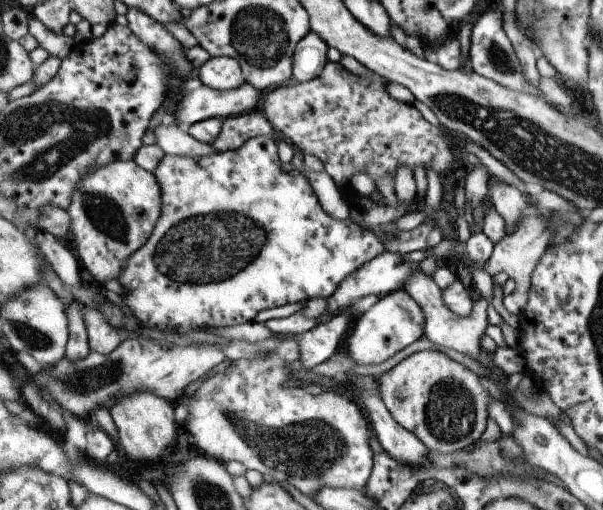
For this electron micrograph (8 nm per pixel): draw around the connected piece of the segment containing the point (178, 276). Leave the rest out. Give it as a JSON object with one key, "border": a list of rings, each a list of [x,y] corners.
{"border":[[[256,136],[247,140],[241,148],[220,152],[207,156],[207,158],[185,158],[182,156],[165,155],[164,159],[153,171],[157,180],[161,184],[161,190],[164,191],[164,213],[161,214],[161,220],[157,222],[156,229],[152,237],[145,246],[142,246],[129,261],[119,282],[125,288],[125,296],[121,300],[133,312],[135,318],[145,328],[157,328],[163,332],[179,332],[179,334],[191,334],[191,332],[208,332],[209,328],[228,329],[230,326],[237,326],[246,322],[255,320],[255,316],[261,310],[269,308],[279,308],[285,304],[295,302],[307,302],[313,298],[328,299],[337,292],[341,282],[345,278],[355,274],[367,262],[372,261],[371,244],[369,242],[357,242],[357,236],[353,238],[353,230],[345,230],[343,222],[329,216],[323,208],[319,196],[311,188],[309,180],[299,174],[297,170],[283,170],[284,163],[280,159],[278,150],[279,137],[274,136]]]}

